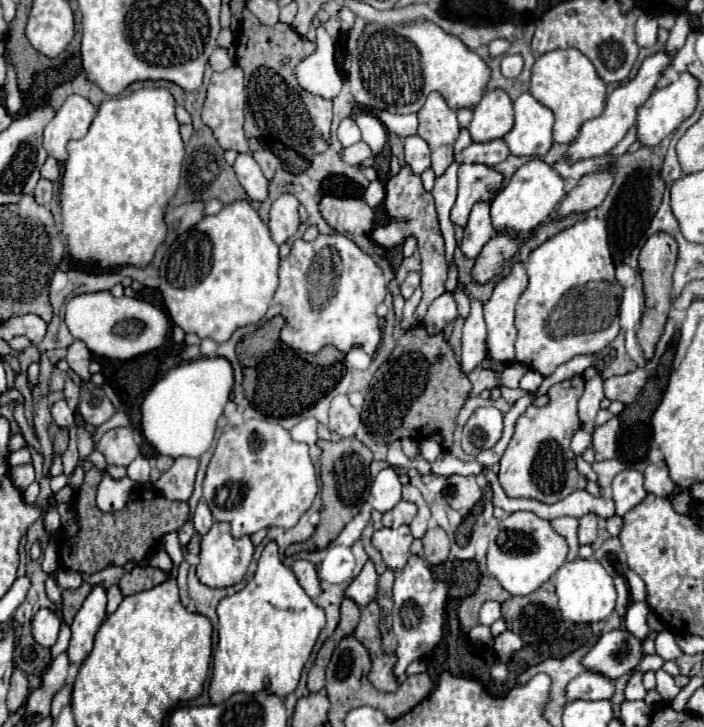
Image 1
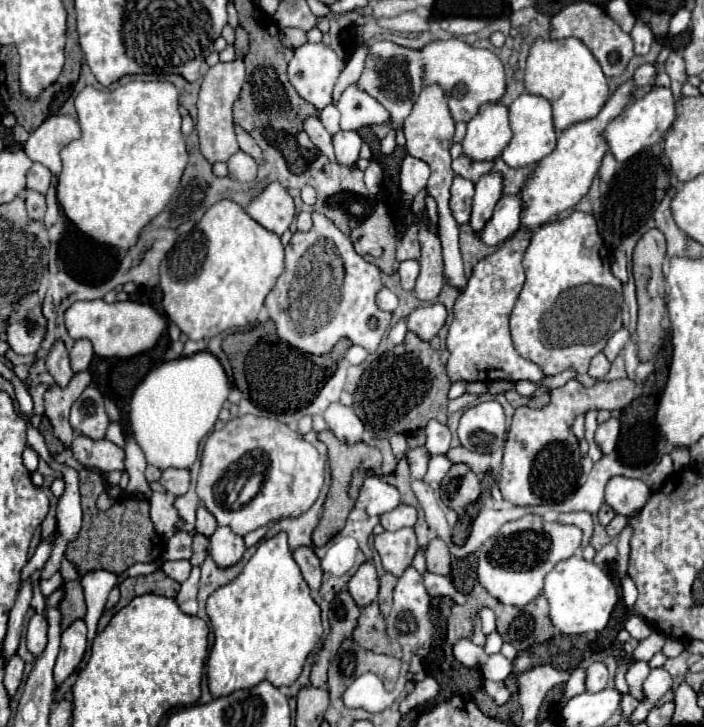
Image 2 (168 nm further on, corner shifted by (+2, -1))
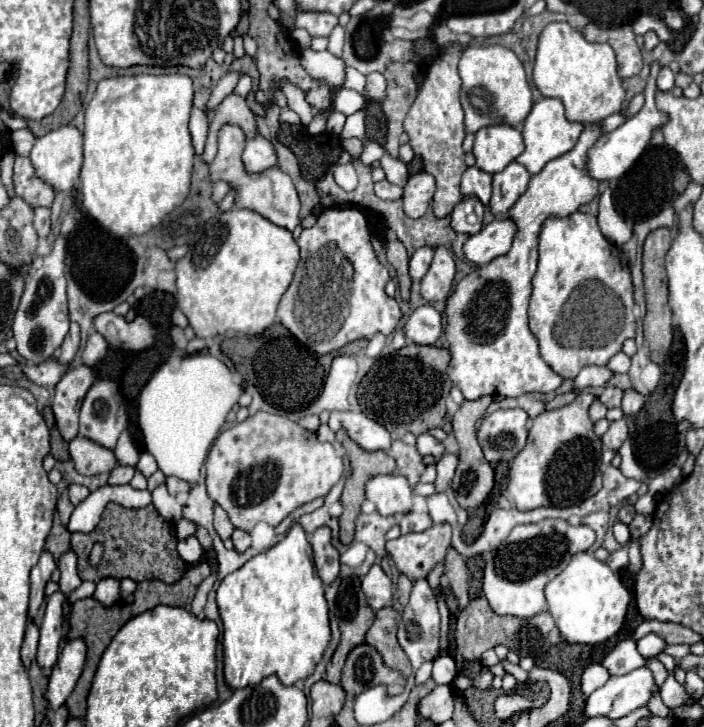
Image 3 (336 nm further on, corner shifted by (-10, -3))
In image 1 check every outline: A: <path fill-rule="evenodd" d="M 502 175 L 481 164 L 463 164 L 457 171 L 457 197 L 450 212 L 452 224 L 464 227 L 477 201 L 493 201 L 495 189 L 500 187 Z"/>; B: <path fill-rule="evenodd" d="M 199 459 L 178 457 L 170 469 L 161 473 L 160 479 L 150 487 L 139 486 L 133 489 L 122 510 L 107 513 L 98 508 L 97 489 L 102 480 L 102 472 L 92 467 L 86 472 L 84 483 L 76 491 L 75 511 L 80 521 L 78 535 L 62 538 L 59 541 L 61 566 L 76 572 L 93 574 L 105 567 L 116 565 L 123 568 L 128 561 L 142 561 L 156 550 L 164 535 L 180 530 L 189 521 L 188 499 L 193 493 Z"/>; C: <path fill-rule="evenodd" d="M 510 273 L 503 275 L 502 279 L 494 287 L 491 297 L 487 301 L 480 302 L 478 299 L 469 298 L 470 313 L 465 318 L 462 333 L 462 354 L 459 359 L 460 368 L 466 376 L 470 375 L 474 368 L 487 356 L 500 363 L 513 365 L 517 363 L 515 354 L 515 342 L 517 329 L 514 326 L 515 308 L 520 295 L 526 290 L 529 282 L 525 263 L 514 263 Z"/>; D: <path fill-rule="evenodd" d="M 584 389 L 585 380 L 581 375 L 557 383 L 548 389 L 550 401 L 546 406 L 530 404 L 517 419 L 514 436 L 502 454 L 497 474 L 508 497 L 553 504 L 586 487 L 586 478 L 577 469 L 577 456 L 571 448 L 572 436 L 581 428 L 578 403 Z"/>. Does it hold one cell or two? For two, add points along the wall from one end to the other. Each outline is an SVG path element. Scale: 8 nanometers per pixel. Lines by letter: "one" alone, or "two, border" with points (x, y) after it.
A: one
B: two, border (150, 486), (168, 499), (186, 502)
C: two, border (482, 302), (482, 318), (486, 332), (484, 342), (488, 355)
D: one

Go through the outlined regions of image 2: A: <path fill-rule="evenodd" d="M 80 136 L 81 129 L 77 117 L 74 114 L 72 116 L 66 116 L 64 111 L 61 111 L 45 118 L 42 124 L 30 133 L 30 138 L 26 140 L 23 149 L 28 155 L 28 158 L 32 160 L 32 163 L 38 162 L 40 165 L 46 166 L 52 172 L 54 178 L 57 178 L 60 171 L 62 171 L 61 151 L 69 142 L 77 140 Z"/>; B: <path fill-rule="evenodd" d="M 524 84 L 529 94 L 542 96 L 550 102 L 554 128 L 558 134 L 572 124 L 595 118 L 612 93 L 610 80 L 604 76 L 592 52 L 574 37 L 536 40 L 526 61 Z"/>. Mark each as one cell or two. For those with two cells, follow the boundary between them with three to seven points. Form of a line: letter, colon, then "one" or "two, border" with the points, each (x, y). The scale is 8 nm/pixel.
A: one
B: one

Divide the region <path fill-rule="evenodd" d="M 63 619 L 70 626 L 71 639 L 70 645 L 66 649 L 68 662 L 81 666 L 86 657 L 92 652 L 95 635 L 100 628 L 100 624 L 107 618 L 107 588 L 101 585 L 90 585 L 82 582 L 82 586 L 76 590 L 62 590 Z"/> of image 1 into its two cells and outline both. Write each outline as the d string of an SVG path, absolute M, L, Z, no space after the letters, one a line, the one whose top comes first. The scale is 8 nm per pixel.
M82 582L82 586L76 590L62 590L63 602L63 619L68 624L72 624L72 620L76 613L82 608L86 597L92 592L93 585L88 582Z
M101 585L93 586L89 597L86 597L82 608L76 613L70 626L70 645L66 649L68 662L81 666L92 652L95 635L100 624L107 618L107 588Z

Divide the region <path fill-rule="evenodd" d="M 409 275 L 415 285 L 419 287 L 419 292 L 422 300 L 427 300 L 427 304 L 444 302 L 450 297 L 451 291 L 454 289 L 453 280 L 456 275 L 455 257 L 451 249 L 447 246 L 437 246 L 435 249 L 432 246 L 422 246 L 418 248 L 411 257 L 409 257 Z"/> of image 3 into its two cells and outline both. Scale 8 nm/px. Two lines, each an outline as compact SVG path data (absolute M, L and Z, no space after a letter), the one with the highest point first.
M422 246L418 248L411 257L409 257L409 275L415 285L422 280L424 274L428 272L430 263L432 263L435 249L432 246Z
M437 246L435 248L432 263L430 263L430 268L428 268L428 272L424 274L424 277L422 280L419 280L417 285L422 300L427 300L427 304L444 302L448 297L450 297L451 291L454 289L453 280L455 275L456 268L453 252L451 252L451 249L447 246Z

